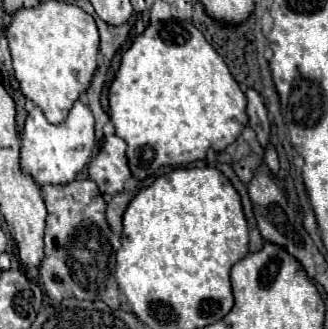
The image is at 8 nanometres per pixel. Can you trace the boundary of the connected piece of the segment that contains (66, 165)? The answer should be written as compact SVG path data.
M81 101L73 105L67 119L61 125L49 125L39 107L31 107L21 133L19 167L21 173L29 175L39 187L43 185L69 185L83 167L91 161L96 149L95 121L89 107Z

